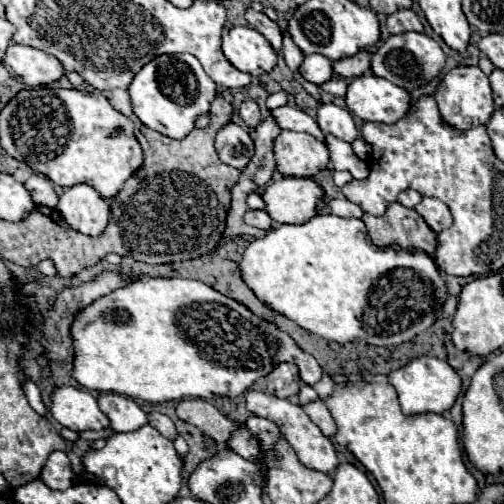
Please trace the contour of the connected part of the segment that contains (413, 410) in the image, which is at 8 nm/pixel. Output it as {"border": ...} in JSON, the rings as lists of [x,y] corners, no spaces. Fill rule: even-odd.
{"border":[[[435,356],[413,358],[407,366],[391,372],[389,382],[395,386],[395,390],[399,394],[401,410],[405,414],[423,414],[423,412],[443,414],[443,412],[451,410],[451,406],[455,404],[455,400],[461,392],[459,374],[445,360],[439,360]]]}

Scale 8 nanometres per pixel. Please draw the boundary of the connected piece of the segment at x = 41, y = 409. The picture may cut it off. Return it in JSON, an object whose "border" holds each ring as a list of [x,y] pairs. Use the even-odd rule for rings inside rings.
{"border":[[[23,376],[23,378],[21,378],[21,386],[23,386],[23,392],[25,392],[25,396],[27,396],[31,408],[33,408],[35,412],[39,412],[39,414],[45,414],[47,408],[45,408],[45,404],[43,404],[41,392],[39,392],[39,388],[35,386],[35,382]]]}

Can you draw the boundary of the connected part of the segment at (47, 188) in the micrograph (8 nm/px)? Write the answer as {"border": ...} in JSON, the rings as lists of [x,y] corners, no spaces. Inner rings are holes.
{"border":[[[33,174],[27,182],[25,188],[29,190],[31,198],[35,204],[39,206],[47,206],[47,208],[55,208],[57,206],[57,194],[51,186],[51,180],[45,178],[43,174]]]}

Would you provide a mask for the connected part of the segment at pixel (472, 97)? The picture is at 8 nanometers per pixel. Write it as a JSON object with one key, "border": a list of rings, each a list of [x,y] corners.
{"border":[[[457,66],[451,72],[447,72],[435,90],[435,100],[439,106],[441,118],[459,130],[469,130],[473,126],[487,124],[495,110],[489,78],[483,74],[479,66]]]}

